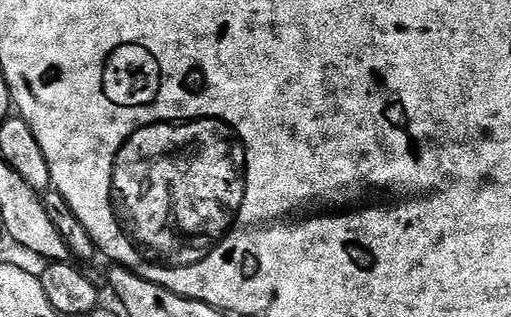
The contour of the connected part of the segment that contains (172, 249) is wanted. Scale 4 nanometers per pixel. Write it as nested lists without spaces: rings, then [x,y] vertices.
[[[178,115],[178,119],[150,119],[150,123],[138,123],[118,147],[114,147],[114,159],[110,159],[110,191],[106,191],[106,207],[110,207],[110,215],[114,215],[114,223],[118,223],[118,231],[122,231],[122,239],[138,251],[138,259],[142,263],[150,263],[150,267],[162,267],[162,271],[190,271],[190,267],[198,267],[198,263],[206,263],[234,231],[238,231],[238,223],[242,223],[242,207],[246,207],[246,195],[250,195],[250,147],[246,147],[246,135],[230,123],[230,119],[222,119],[222,115]]]

